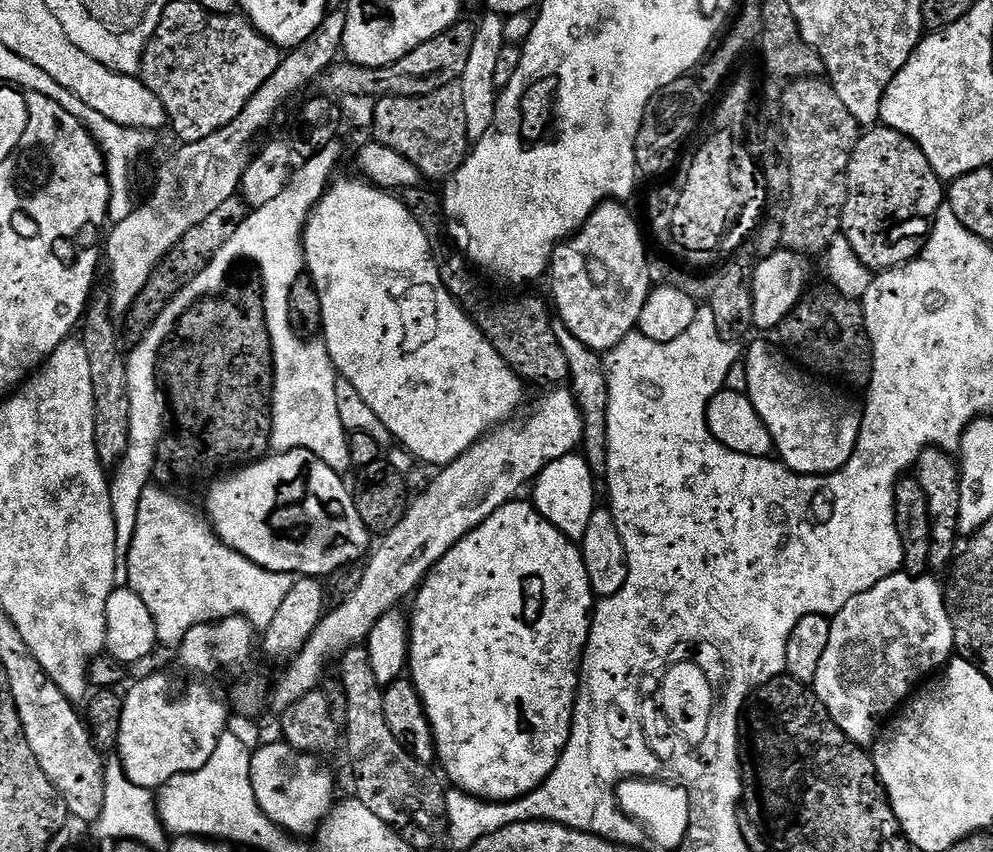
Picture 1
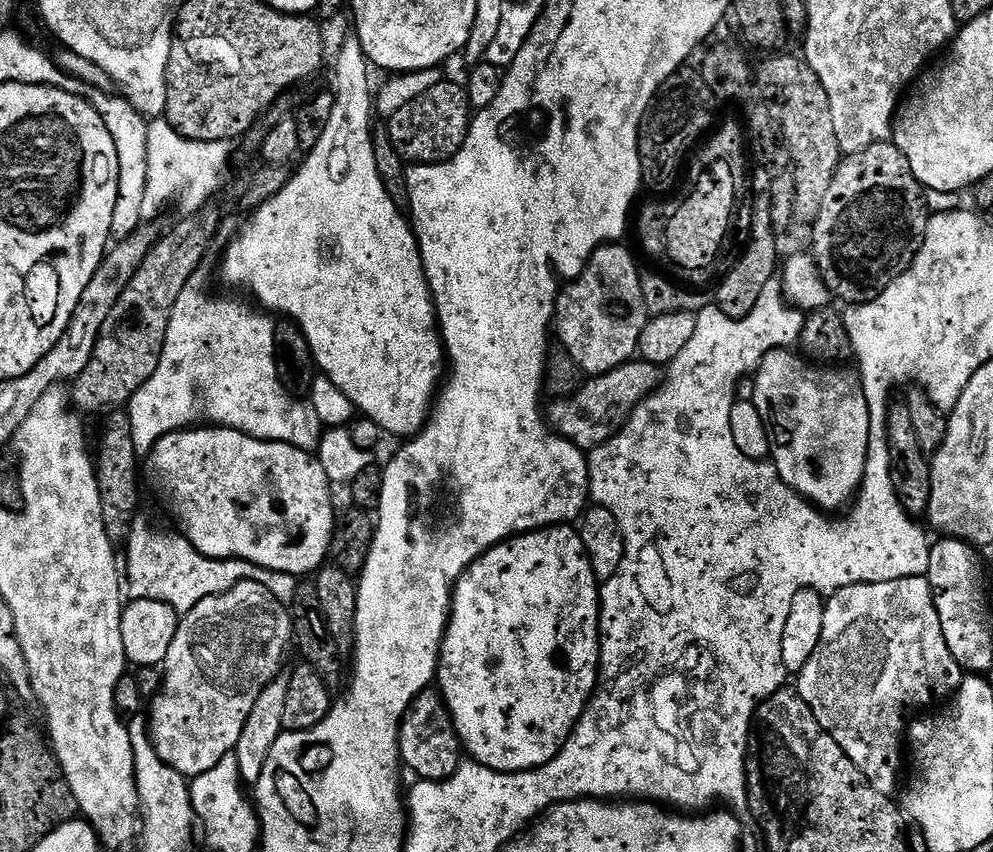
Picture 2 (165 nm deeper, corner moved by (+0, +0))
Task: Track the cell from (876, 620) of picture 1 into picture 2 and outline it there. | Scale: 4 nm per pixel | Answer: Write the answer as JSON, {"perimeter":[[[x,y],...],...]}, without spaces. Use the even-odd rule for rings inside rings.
{"perimeter":[[[927,575],[911,576],[910,578],[898,578],[894,582],[874,582],[873,584],[855,584],[839,588],[838,591],[831,593],[827,597],[824,605],[824,617],[822,618],[822,638],[818,642],[818,650],[806,662],[806,666],[799,672],[798,691],[800,696],[810,706],[814,718],[842,746],[842,750],[854,762],[854,766],[862,775],[865,781],[872,785],[872,789],[881,796],[891,797],[891,792],[896,788],[896,775],[900,772],[900,735],[904,732],[904,715],[907,714],[908,708],[920,708],[923,704],[932,704],[939,696],[944,696],[959,688],[962,679],[962,669],[957,660],[950,654],[946,646],[946,638],[942,634],[942,624],[938,618],[934,598],[932,597],[932,587],[928,585]]]}

